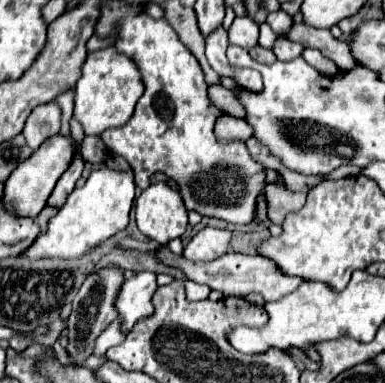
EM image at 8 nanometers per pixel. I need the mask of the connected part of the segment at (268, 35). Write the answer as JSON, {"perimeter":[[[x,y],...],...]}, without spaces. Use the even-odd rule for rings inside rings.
{"perimeter":[[[261,24],[259,26],[259,30],[261,30],[261,36],[259,36],[259,44],[263,46],[263,48],[273,48],[273,44],[275,44],[275,40],[279,38],[279,34],[275,34],[271,28],[269,28],[269,24]]]}

